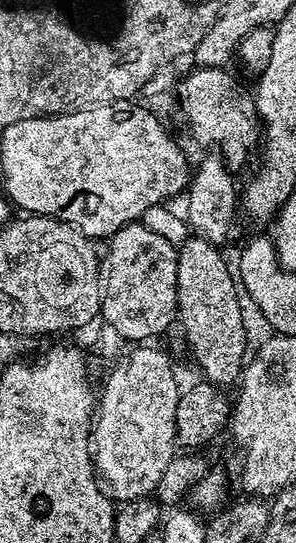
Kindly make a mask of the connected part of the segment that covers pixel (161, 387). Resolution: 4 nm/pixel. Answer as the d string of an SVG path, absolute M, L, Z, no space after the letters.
M134 346L127 356L119 355L118 360L114 364L114 369L106 376L106 385L100 388L100 403L96 408L96 415L92 421L90 429L90 454L94 462L95 473L103 485L108 489L109 495L115 501L125 502L129 500L138 500L142 497L149 497L151 493L157 489L160 477L164 474L164 470L168 470L168 462L172 462L172 458L176 455L176 402L180 395L180 387L178 388L178 380L174 377L174 368L170 365L170 360L158 348L150 348L154 346Z

